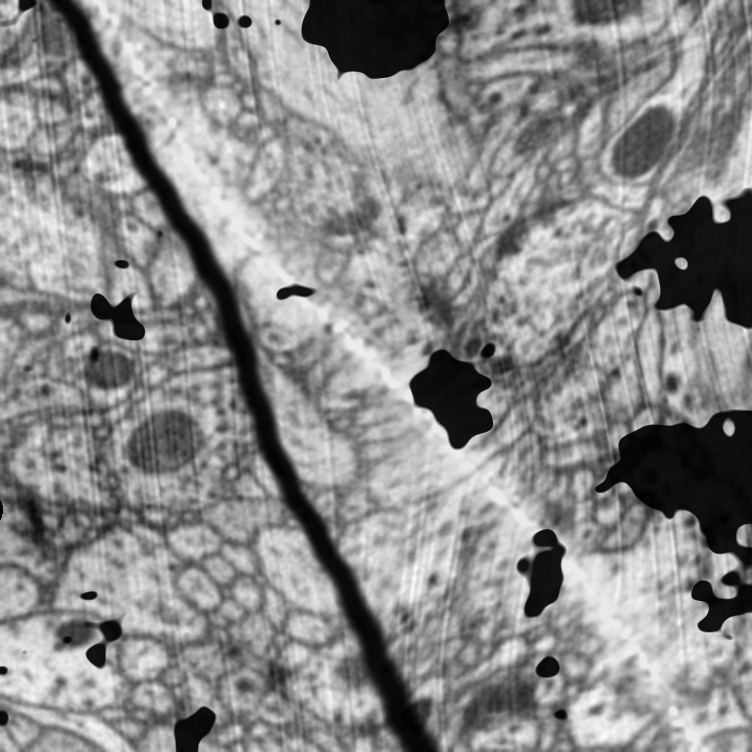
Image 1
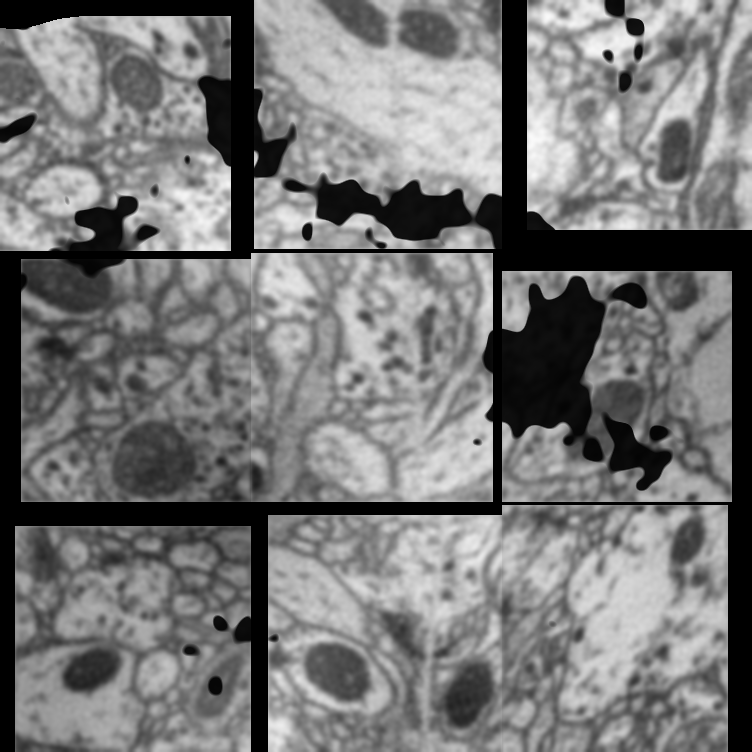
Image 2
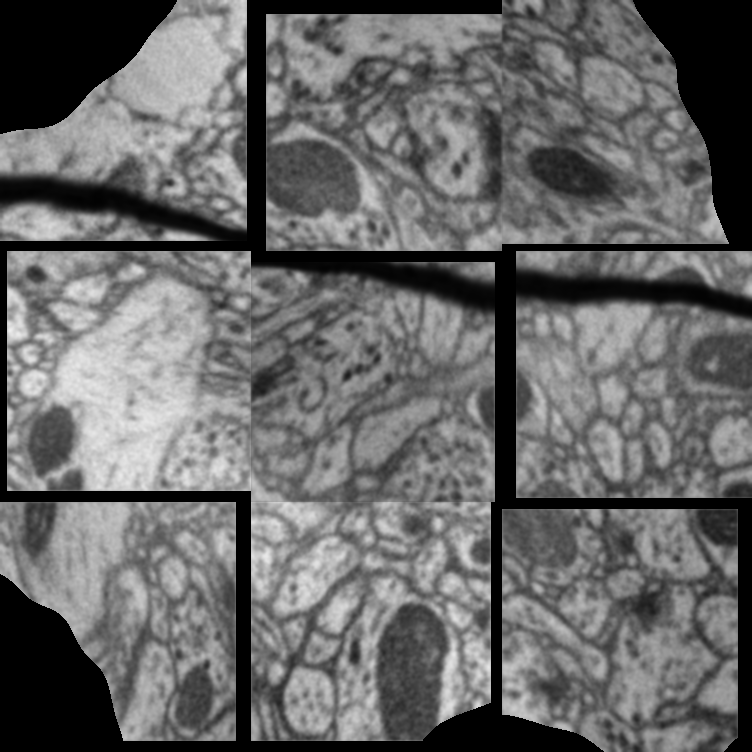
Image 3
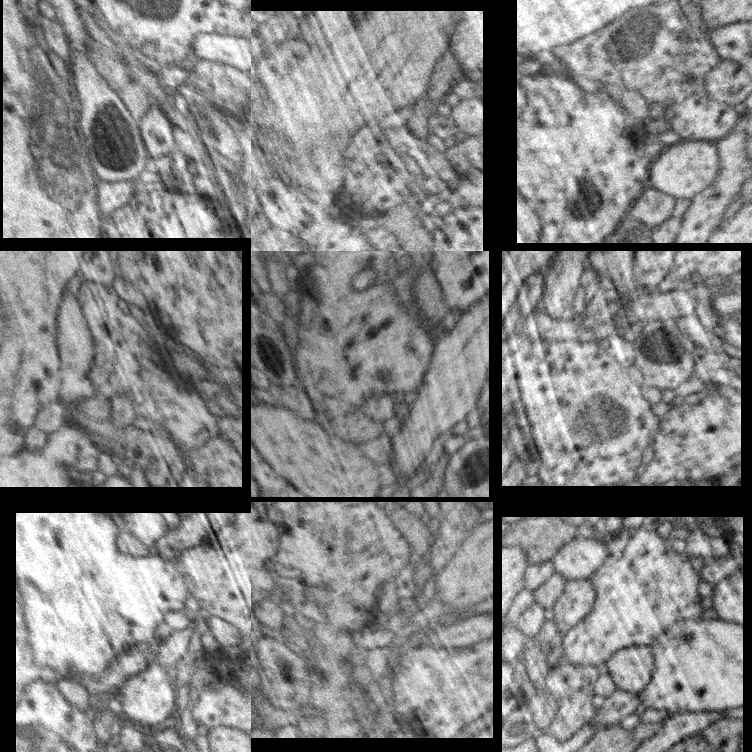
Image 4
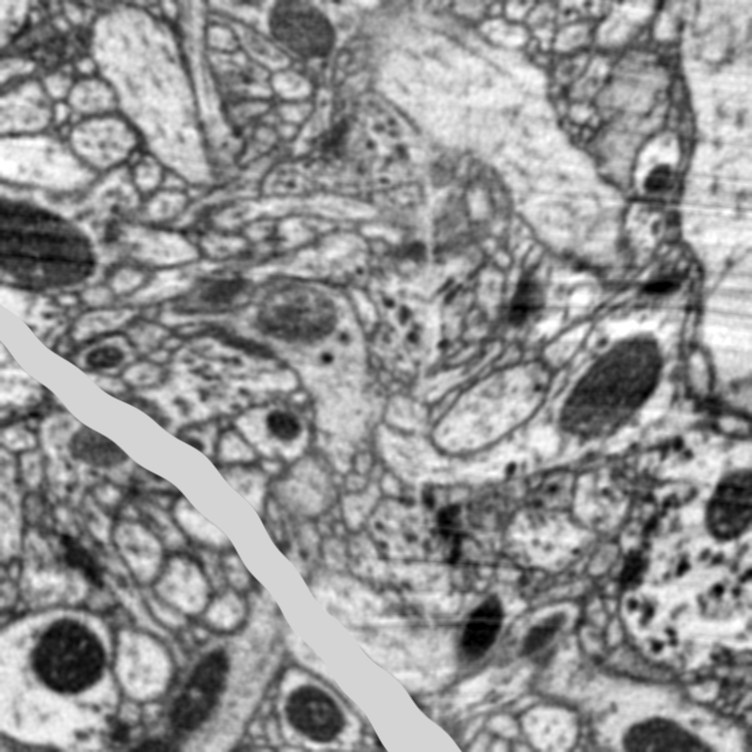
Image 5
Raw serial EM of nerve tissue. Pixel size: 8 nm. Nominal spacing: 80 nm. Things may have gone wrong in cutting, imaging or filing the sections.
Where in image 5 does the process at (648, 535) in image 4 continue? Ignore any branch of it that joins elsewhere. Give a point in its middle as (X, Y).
(48, 572)

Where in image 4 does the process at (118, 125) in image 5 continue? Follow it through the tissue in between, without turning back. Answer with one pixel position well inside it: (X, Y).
(683, 170)

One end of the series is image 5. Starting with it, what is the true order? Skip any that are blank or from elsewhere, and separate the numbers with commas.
5, 3, 2, 1, 4

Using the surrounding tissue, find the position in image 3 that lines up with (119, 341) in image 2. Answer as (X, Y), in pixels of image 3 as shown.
(448, 579)

